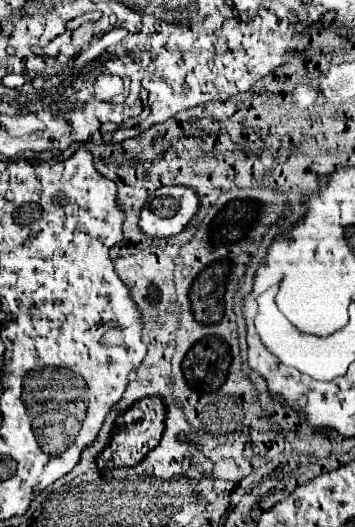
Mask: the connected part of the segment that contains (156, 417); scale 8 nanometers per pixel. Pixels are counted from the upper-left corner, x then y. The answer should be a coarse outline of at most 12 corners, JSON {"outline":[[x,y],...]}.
{"outline":[[144,397],[118,415],[134,425],[112,433],[98,469],[132,467],[164,431],[160,397]]}

